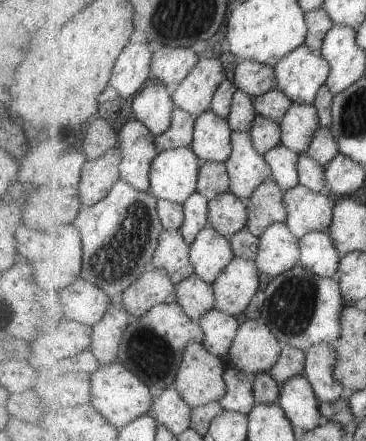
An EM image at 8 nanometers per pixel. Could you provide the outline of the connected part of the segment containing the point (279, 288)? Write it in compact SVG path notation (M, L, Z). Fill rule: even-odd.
M301 265L283 275L278 275L269 283L267 299L260 310L259 319L272 328L282 345L289 344L308 352L317 343L335 345L343 333L343 315L346 304L337 278L323 278Z

